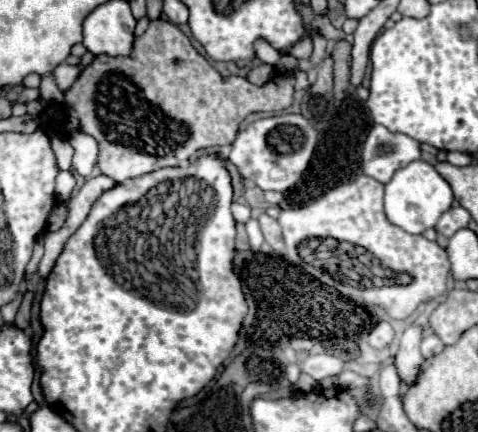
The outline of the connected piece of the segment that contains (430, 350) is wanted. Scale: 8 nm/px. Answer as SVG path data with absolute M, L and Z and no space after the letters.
M427 334L425 338L423 338L423 342L421 342L421 354L423 354L423 358L431 358L431 356L435 356L435 354L439 354L441 350L445 348L445 344L441 342L441 338L437 336L437 334Z

